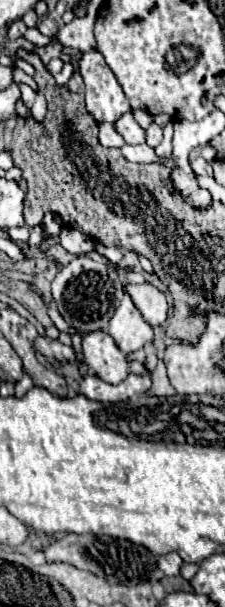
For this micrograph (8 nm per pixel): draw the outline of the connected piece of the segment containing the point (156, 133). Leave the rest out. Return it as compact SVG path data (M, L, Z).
M152 122L150 128L146 130L146 144L154 148L160 140L162 140L162 128L160 128L156 122Z

